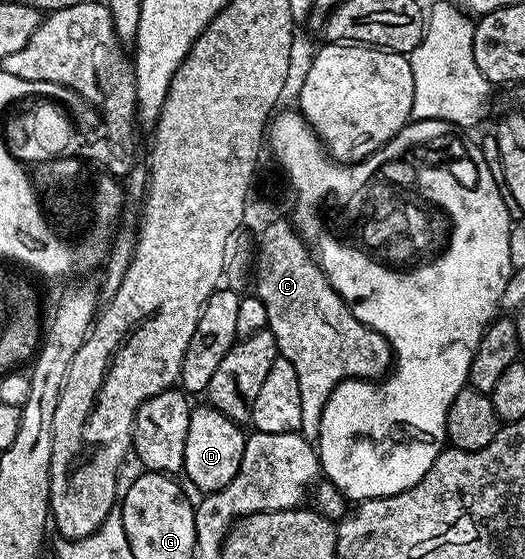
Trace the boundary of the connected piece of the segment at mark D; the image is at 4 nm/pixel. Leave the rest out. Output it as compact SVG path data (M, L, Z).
M196 405L192 409L190 429L186 433L186 453L182 475L183 478L188 478L200 493L207 493L222 489L230 485L230 481L234 481L242 465L246 431L241 424L230 421L230 417L223 415L218 408L211 405L203 406Z

